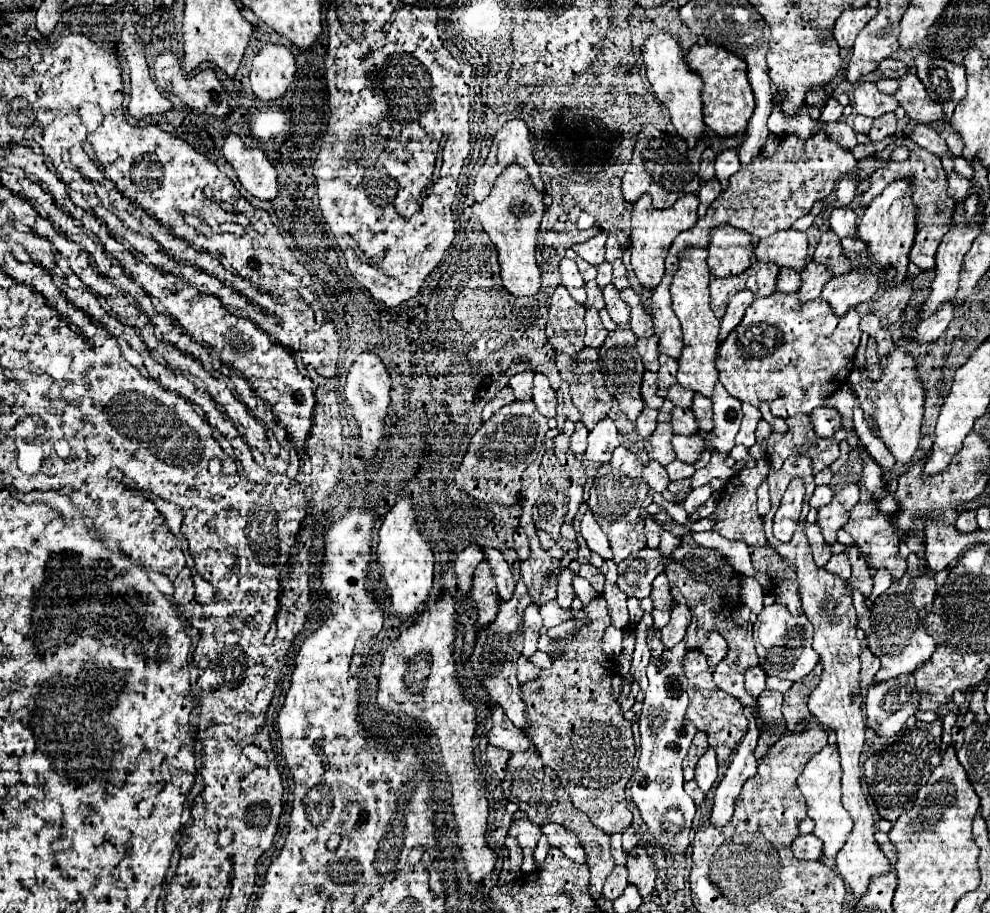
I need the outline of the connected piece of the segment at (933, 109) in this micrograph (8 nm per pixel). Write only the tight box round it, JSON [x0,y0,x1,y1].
[894,73,948,129]

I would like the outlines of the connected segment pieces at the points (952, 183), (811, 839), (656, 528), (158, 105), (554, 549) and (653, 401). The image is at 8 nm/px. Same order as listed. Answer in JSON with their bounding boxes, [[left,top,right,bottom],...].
[[948,171,970,201],[792,835,822,859],[646,517,660,549],[128,53,172,119],[538,531,562,557],[642,371,664,409]]

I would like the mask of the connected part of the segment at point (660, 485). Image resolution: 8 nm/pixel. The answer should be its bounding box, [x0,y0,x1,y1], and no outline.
[644,461,670,493]

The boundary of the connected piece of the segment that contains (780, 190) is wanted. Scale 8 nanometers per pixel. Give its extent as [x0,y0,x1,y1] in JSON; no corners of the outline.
[652,127,856,359]

